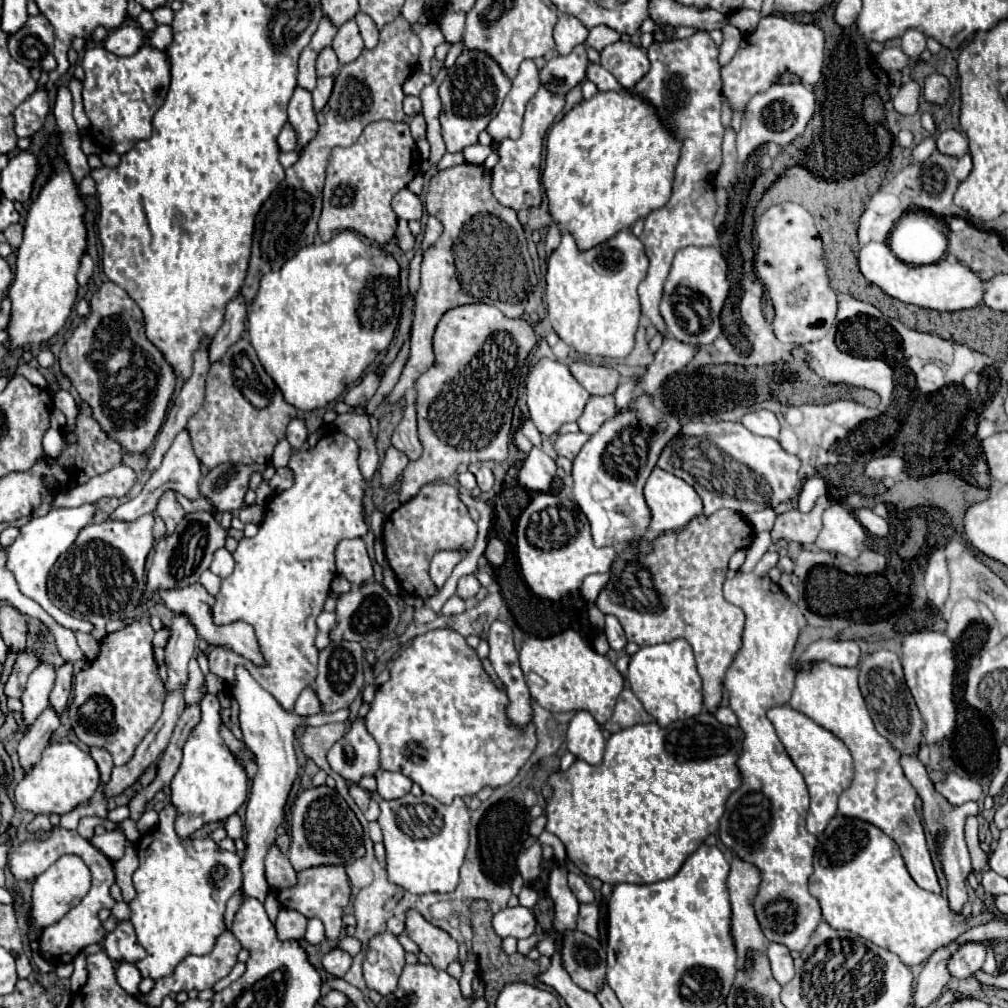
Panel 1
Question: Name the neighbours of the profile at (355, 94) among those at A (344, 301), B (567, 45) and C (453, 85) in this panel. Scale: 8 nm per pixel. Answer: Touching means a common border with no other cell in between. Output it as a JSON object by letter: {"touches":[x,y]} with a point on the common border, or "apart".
{"A":{"touches":[277,268]},"B":"apart","C":"apart"}

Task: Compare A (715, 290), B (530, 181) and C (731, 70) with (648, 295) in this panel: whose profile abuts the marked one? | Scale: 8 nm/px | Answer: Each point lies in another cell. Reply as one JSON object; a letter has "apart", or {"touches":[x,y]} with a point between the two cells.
{"A":{"touches":[667,276]},"B":"apart","C":{"touches":[721,81]}}

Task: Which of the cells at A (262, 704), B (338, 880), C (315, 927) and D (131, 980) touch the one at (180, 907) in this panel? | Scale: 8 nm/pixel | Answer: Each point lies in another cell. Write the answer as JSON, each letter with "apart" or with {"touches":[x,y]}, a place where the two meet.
{"A":{"touches":[242,872]},"B":"apart","C":"apart","D":{"touches":[138,970]}}

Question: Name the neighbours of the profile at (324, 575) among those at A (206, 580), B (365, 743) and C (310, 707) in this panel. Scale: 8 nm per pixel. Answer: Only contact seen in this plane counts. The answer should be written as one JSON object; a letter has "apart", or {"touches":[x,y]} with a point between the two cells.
{"A":{"touches":[219,588]},"B":"apart","C":{"touches":[299,694]}}

